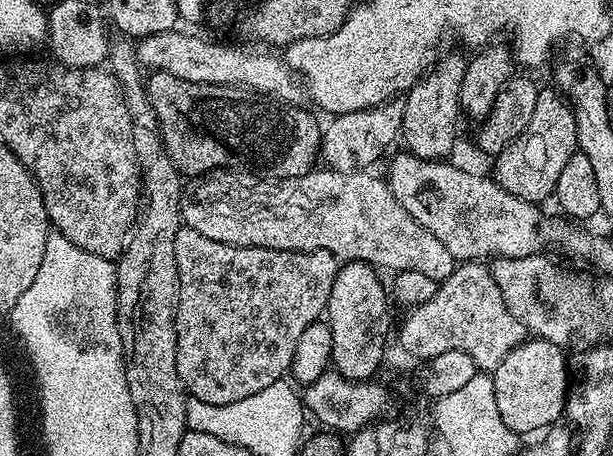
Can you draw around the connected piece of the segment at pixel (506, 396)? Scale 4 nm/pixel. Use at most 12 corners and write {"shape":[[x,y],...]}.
{"shape":[[513,347],[491,374],[500,418],[520,437],[557,424],[565,350]]}

